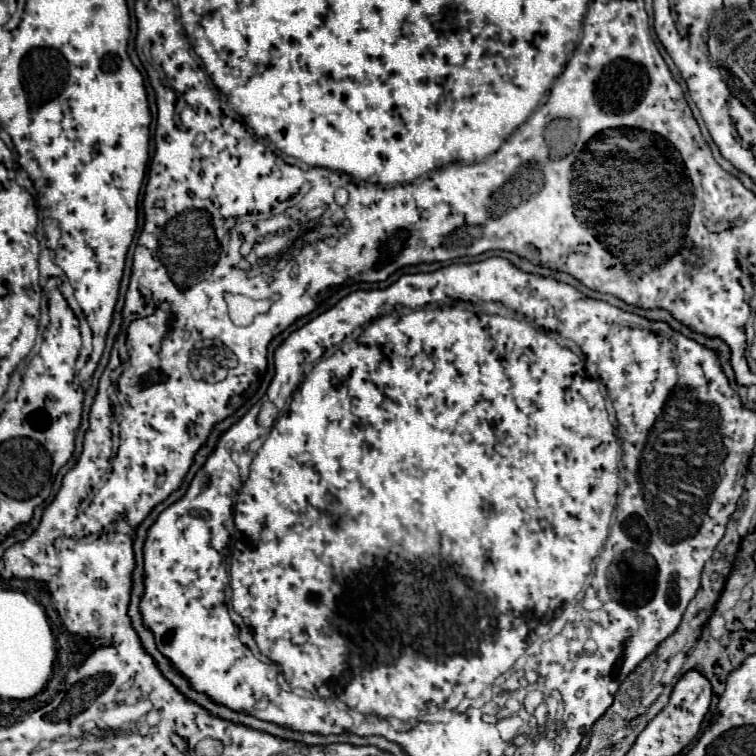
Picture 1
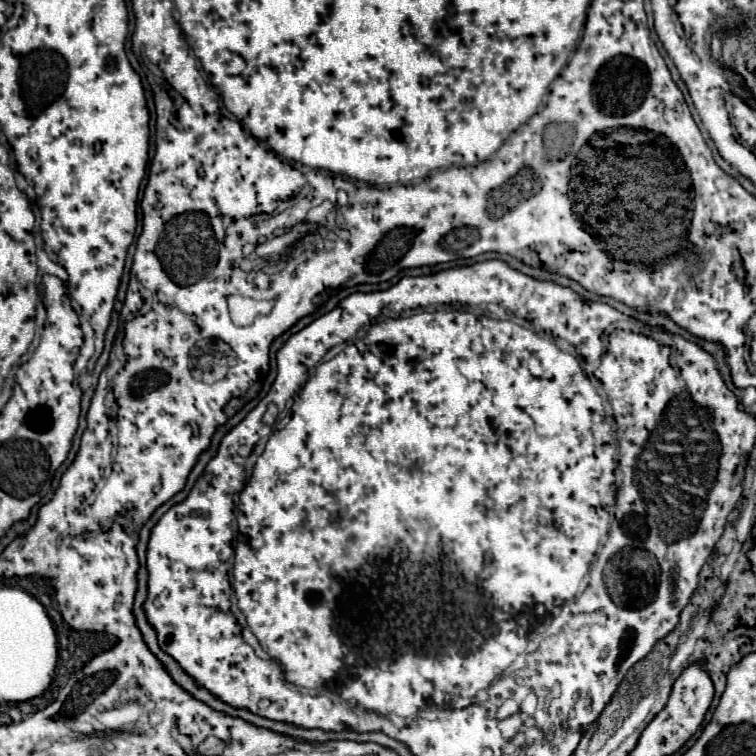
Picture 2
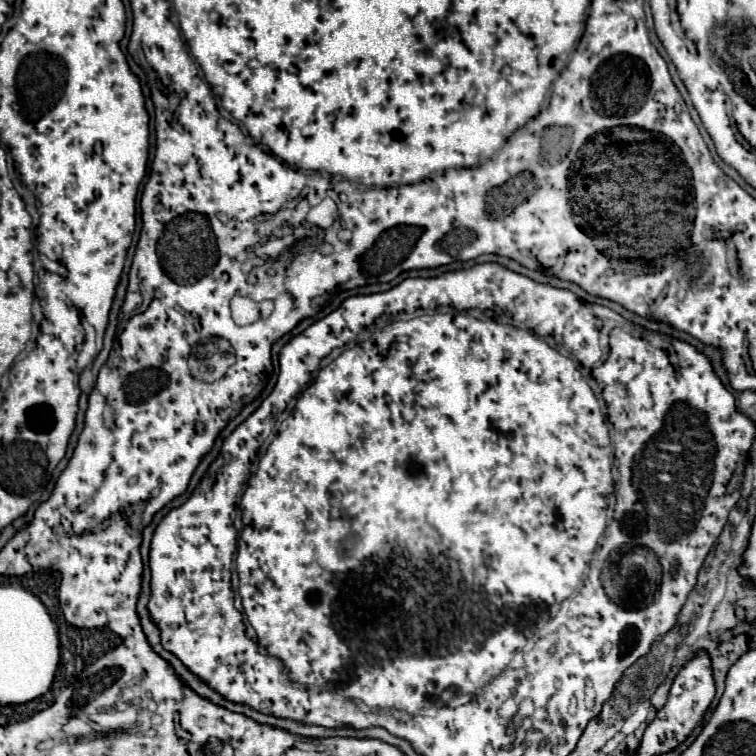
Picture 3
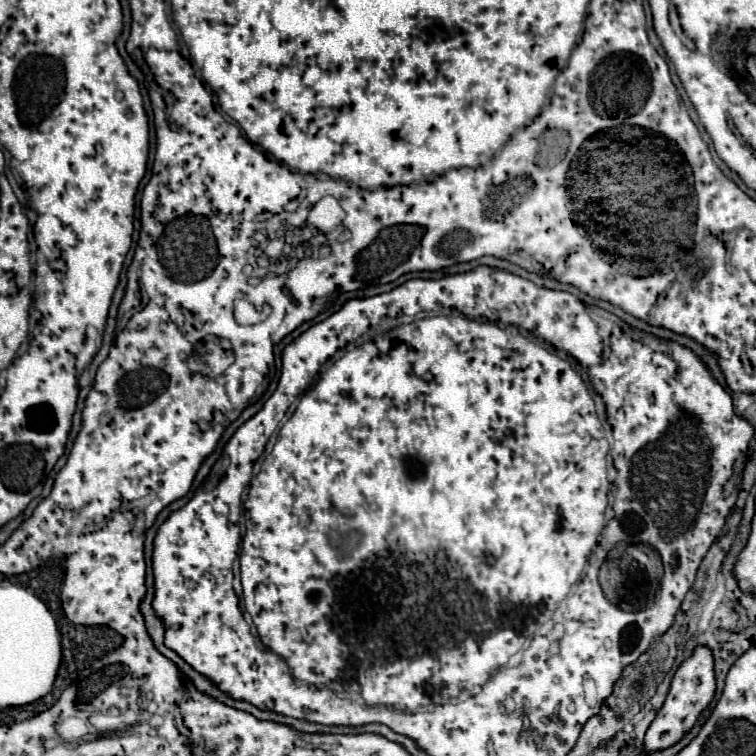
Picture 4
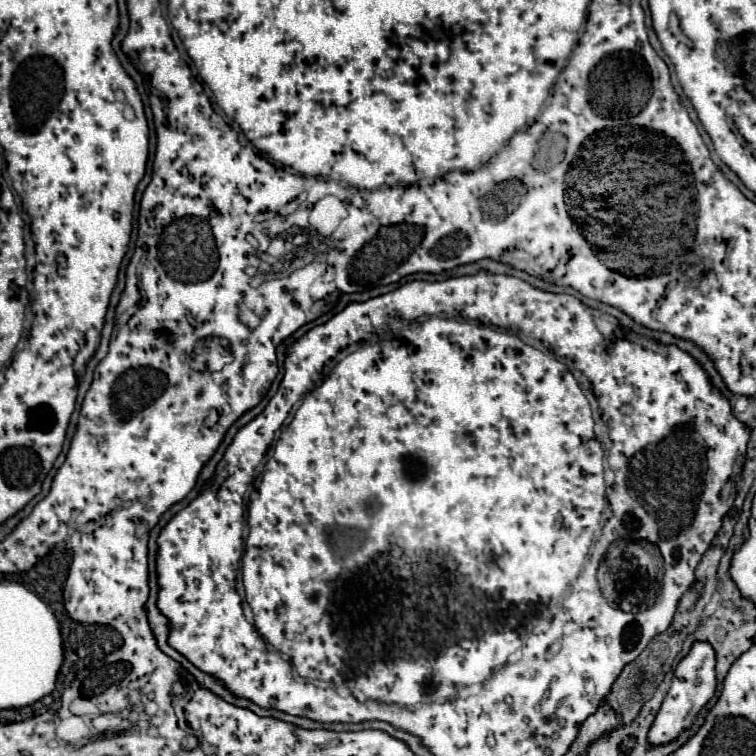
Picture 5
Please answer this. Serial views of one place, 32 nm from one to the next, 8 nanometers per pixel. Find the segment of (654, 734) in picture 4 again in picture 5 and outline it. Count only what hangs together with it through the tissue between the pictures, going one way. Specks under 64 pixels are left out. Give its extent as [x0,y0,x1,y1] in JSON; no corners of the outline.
[648,642,716,746]

